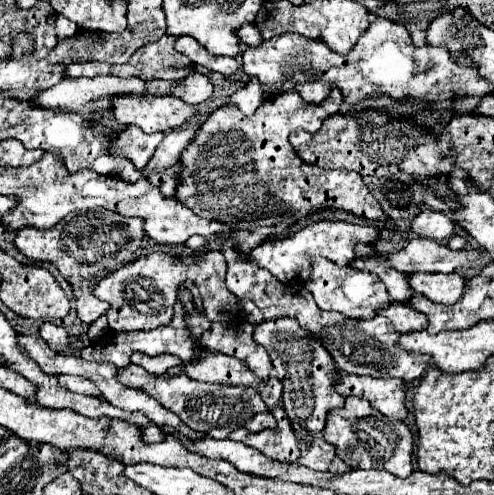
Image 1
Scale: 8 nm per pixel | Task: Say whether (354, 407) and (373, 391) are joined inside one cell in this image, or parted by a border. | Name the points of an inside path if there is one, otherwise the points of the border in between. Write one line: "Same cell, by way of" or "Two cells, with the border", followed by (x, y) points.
Two cells, with the border (346, 399), (348, 397), (365, 398), (381, 414), (395, 420), (404, 421)

